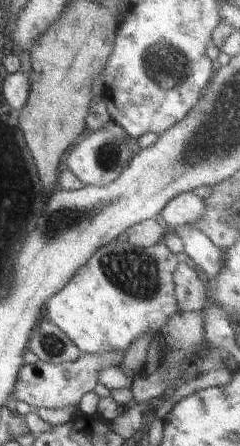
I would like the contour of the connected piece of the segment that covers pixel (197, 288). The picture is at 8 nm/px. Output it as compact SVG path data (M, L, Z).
M178 263L173 271L173 285L177 306L181 310L200 311L207 301L203 279L191 263Z

